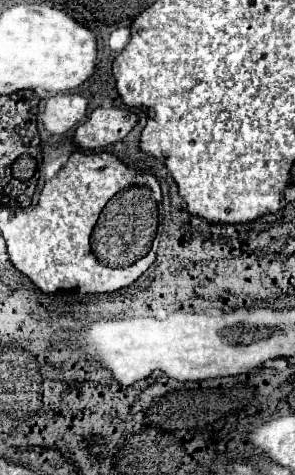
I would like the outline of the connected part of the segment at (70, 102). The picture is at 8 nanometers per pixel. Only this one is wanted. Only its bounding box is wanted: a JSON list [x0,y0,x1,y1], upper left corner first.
[43,94,87,134]

